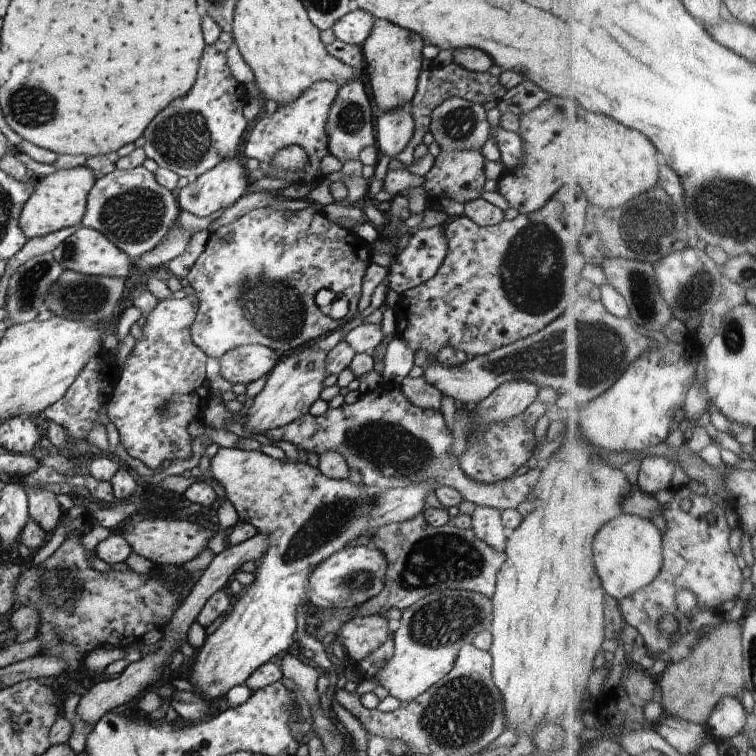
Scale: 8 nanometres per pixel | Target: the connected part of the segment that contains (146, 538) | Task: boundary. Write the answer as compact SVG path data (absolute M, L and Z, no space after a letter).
M144 518L140 522L129 520L123 528L122 538L128 542L130 550L148 558L156 567L165 565L183 565L194 560L206 548L209 539L215 534L206 526L191 520L178 518Z

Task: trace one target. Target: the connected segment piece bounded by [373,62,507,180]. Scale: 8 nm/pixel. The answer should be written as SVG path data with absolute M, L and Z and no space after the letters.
M454 62L443 67L437 66L422 71L418 78L416 94L411 100L412 118L414 118L415 122L414 134L412 138L410 138L410 142L408 142L406 148L404 148L398 156L379 156L378 162L374 166L375 174L373 179L384 179L387 174L388 164L390 164L392 160L398 160L400 164L402 163L407 167L415 161L414 148L416 148L418 144L422 143L422 138L424 138L424 136L426 136L426 132L429 132L430 130L431 112L434 108L438 108L438 106L442 104L442 101L448 100L448 97L468 98L470 101L484 105L486 102L490 102L492 100L498 102L498 100L506 94L506 91L507 88L504 88L504 86L500 84L499 77L490 75L488 71L485 73L469 71L462 68L462 66L458 66L458 64Z

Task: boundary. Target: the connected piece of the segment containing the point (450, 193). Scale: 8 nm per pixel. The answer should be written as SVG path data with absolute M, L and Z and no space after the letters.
M479 150L440 151L434 158L431 169L424 175L421 185L429 198L444 194L458 202L470 202L484 192L484 183L487 181L484 174L484 162L486 159Z

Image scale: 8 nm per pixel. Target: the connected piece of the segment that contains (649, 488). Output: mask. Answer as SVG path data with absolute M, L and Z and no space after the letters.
M662 456L646 457L641 465L639 487L650 494L673 489L676 464Z

